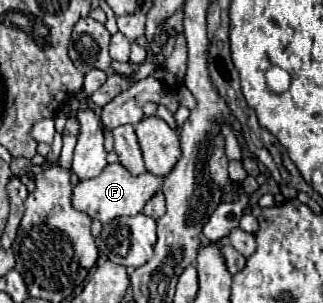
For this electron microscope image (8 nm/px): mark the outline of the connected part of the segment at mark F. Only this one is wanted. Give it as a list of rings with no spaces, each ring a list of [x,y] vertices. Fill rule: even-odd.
[[[107,164],[105,170],[89,180],[79,180],[73,186],[73,208],[77,212],[83,212],[87,216],[91,216],[93,220],[99,220],[101,224],[111,222],[113,218],[119,216],[135,216],[143,210],[145,202],[161,188],[163,178],[153,176],[149,172],[141,174],[141,176],[131,176],[121,164]]]

